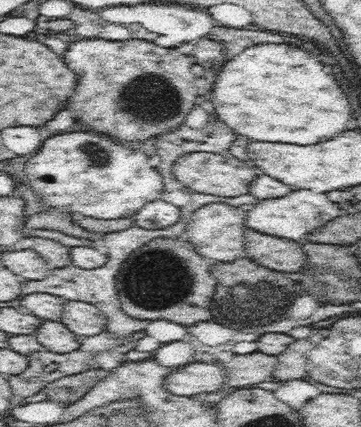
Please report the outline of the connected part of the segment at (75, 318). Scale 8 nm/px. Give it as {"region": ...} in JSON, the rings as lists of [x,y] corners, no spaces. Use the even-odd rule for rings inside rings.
{"region":[[[76,300],[64,304],[61,322],[75,335],[97,335],[107,324],[106,316],[96,307]]]}

